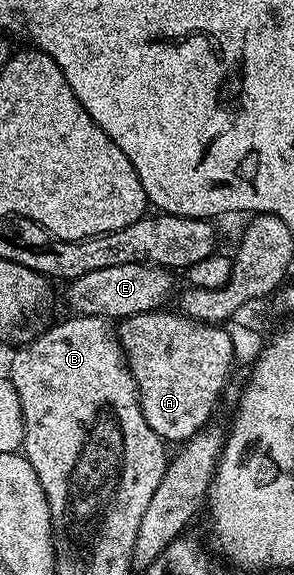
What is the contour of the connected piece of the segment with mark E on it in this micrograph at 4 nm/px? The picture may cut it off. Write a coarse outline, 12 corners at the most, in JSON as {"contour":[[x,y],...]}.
{"contour":[[111,265],[68,280],[73,315],[120,321],[166,306],[172,270]]}

